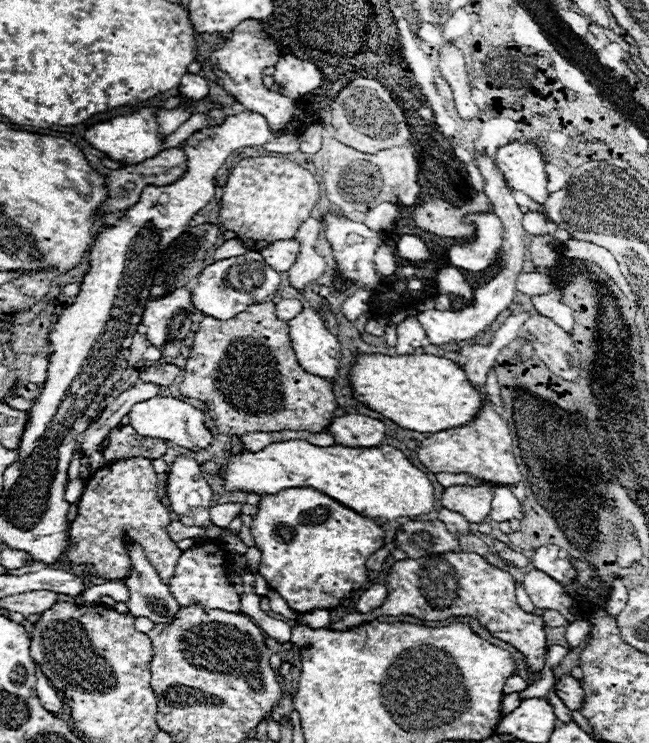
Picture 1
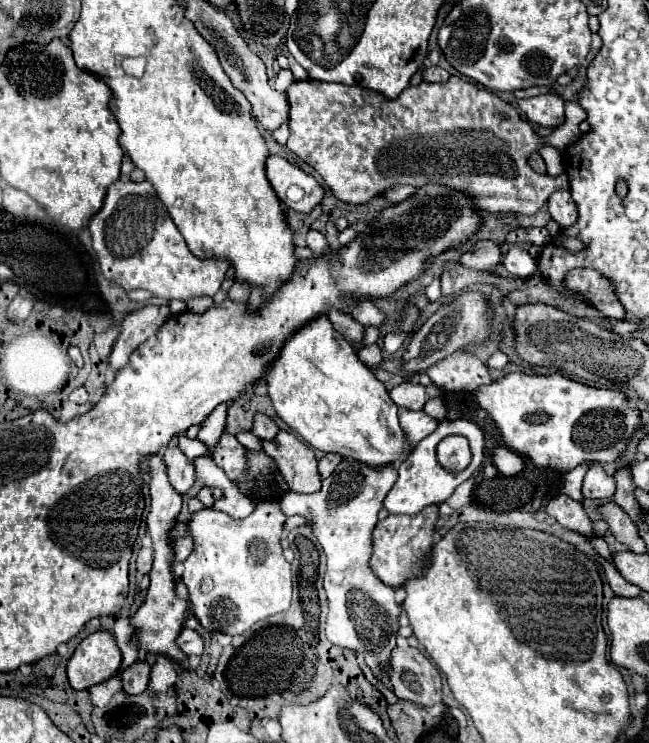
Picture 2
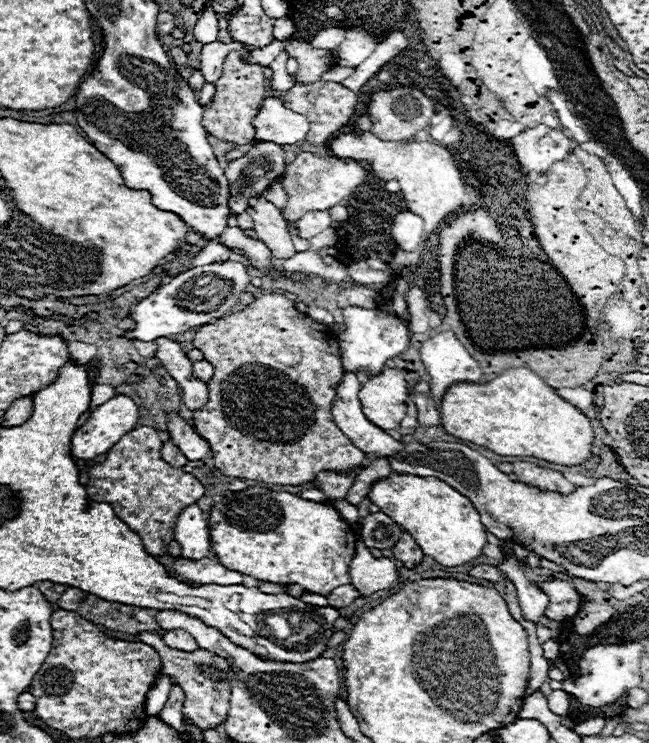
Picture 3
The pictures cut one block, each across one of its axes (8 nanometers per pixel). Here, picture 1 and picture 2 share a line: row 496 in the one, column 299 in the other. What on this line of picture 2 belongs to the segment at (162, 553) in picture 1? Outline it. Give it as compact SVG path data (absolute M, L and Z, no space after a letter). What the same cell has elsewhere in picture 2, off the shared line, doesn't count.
M452 75L452 78L448 82L422 82L418 86L408 86L398 98L394 100L386 100L382 96L378 96L378 92L366 92L366 88L346 88L344 84L334 84L334 82L318 82L318 80L302 80L302 82L294 82L288 86L286 90L288 94L288 102L290 102L290 138L288 138L288 150L294 152L300 160L304 160L306 164L310 164L322 178L324 182L328 184L328 188L332 190L332 194L342 200L342 202L350 202L350 204L364 204L368 202L370 198L378 196L382 190L394 186L394 184L412 184L414 188L418 188L420 184L446 184L446 186L452 186L452 188L462 188L466 192L472 194L476 206L480 210L486 210L486 212L504 212L504 214L534 214L548 198L552 192L556 192L557 189L569 189L568 174L560 174L560 176L546 176L546 174L538 174L530 168L528 164L528 158L532 152L538 152L542 146L553 146L560 151L566 150L570 144L574 144L578 138L580 138L580 122L586 120L586 110L578 104L578 102L564 102L564 108L566 108L566 118L564 122L550 134L550 136L538 136L534 132L534 128L530 126L528 120L522 120L520 114L510 106L506 104L504 100L500 100L496 94L484 90L482 86L470 82L470 80L464 80L458 75Z

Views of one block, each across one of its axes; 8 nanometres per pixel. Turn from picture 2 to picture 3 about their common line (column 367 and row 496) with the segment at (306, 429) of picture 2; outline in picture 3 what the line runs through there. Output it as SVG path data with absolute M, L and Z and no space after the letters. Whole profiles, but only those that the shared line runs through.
M392 474L372 484L368 500L378 506L380 512L392 516L392 520L400 524L404 532L414 536L416 544L426 552L426 556L432 556L442 566L460 566L482 554L486 530L478 512L466 496L438 478Z

